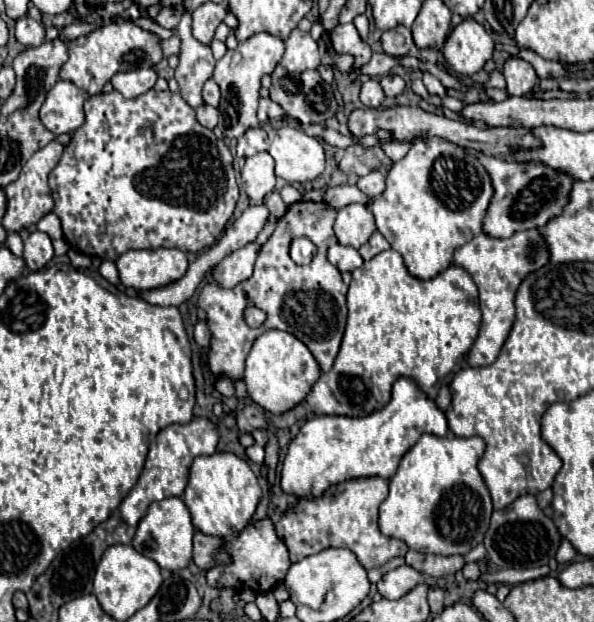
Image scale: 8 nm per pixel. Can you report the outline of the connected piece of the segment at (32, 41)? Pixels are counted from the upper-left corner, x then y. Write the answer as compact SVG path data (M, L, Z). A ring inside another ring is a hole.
M20 18L16 22L16 38L24 46L40 46L44 42L44 36L46 36L46 28L40 22L32 18Z

